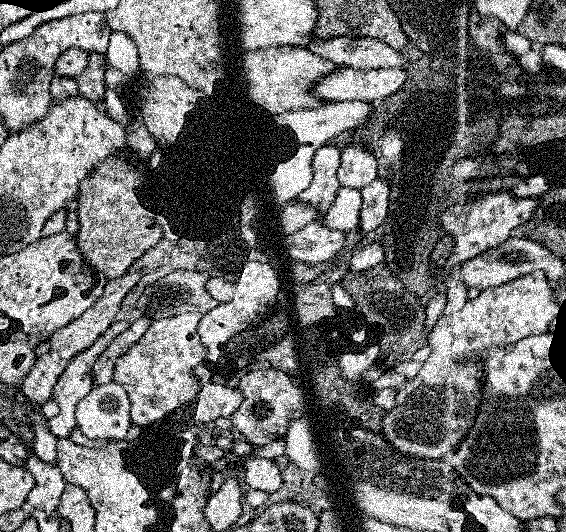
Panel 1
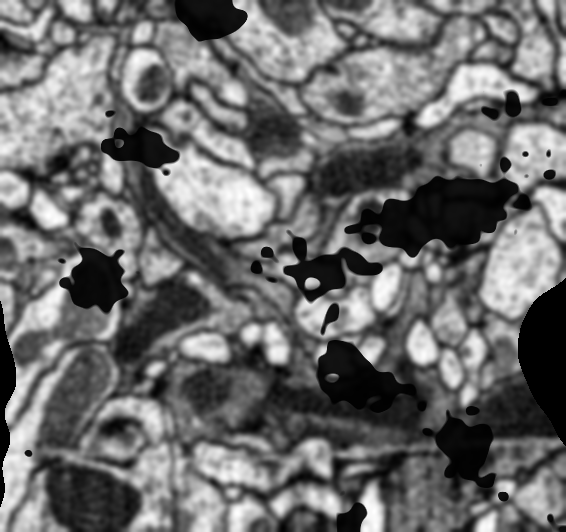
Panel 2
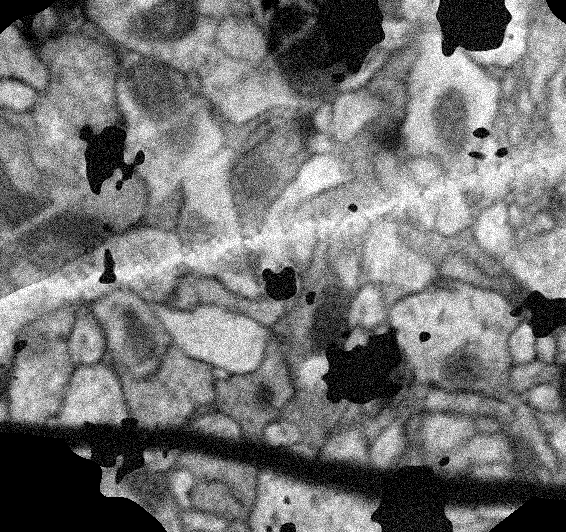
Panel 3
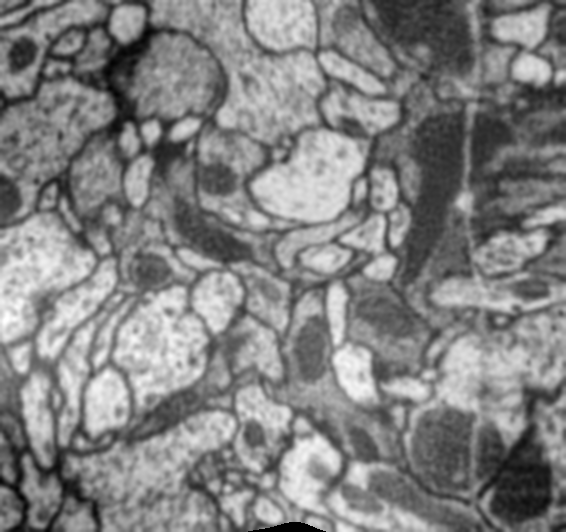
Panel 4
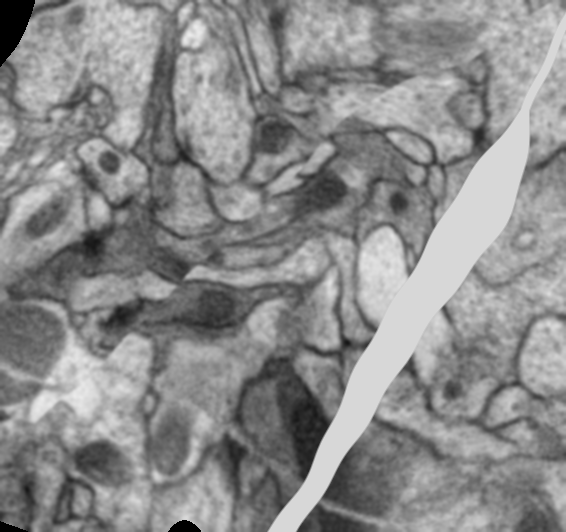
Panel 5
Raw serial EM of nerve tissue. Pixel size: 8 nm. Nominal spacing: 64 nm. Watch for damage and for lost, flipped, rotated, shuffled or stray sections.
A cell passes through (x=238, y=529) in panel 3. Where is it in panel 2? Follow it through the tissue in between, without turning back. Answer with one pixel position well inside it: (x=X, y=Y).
(x=379, y=82)

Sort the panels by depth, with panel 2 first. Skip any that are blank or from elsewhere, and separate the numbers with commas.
2, 1, 4, 5, 3

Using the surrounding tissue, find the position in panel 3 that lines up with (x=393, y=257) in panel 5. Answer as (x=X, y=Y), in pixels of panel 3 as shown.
(x=229, y=356)

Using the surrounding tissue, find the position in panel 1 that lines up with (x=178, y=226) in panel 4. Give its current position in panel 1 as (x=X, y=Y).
(x=216, y=260)

